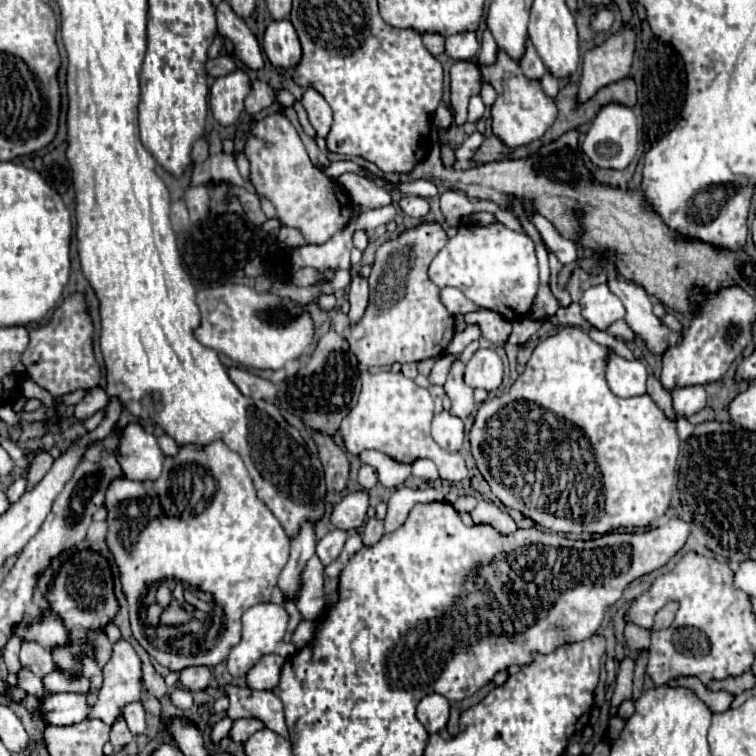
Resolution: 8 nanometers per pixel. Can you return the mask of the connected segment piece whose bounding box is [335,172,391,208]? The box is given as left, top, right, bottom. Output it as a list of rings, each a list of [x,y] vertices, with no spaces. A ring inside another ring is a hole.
[[[345,172],[341,176],[335,178],[337,184],[341,186],[341,190],[355,202],[359,204],[361,208],[379,208],[379,206],[387,206],[391,204],[391,198],[389,194],[375,186],[371,180],[363,178],[363,176],[357,176],[353,172]]]

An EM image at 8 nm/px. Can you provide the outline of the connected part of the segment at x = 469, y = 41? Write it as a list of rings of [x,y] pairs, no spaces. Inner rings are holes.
[[[469,30],[469,32],[459,32],[459,34],[449,36],[445,40],[445,52],[455,60],[469,60],[477,56],[479,42],[477,42],[475,32]]]

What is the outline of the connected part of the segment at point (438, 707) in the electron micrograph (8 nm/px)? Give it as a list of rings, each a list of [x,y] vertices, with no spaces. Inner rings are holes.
[[[441,694],[425,696],[417,706],[417,720],[425,726],[429,734],[439,732],[449,720],[449,700]]]

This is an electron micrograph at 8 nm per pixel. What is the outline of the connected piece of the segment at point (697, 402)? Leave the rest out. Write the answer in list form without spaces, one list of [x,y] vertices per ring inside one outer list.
[[[677,386],[671,390],[673,408],[679,414],[695,414],[701,408],[705,408],[705,390],[703,386]]]

